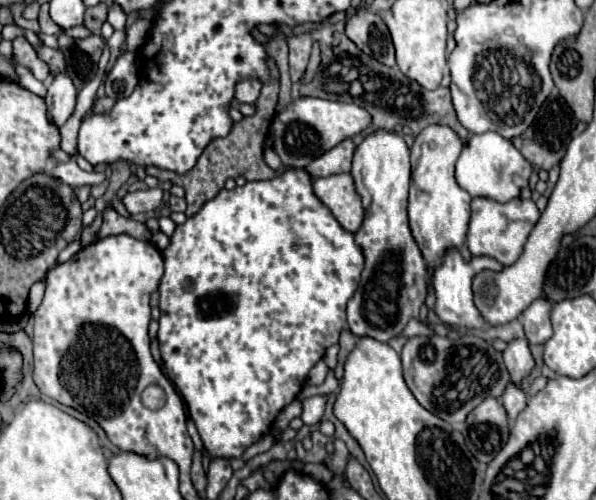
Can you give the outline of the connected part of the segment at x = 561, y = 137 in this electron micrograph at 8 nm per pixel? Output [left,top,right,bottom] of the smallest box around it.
[513,96,571,170]

